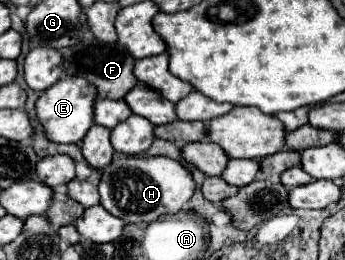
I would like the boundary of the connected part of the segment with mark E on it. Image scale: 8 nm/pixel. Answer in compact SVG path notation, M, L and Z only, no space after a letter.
M63 77L49 89L45 89L37 101L37 117L47 129L47 137L55 143L81 143L89 127L93 125L93 105L97 101L95 87L83 77Z

